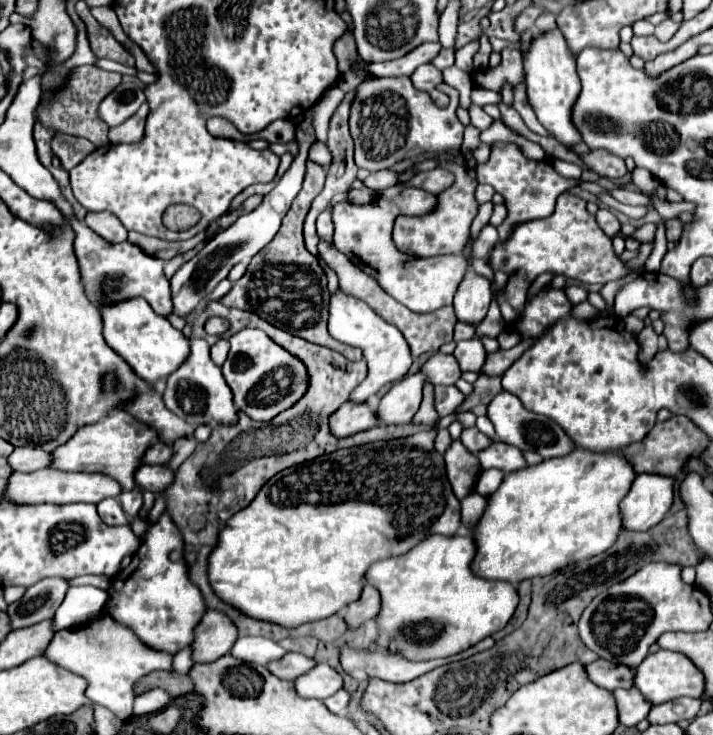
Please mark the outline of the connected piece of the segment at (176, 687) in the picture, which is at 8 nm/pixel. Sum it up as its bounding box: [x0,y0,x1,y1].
[134,672,194,697]

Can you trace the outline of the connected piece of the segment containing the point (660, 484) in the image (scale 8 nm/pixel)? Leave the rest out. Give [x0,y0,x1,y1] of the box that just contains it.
[620,474,676,530]

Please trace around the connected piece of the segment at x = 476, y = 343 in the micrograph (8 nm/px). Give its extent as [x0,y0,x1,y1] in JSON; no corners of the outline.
[454,337,484,372]

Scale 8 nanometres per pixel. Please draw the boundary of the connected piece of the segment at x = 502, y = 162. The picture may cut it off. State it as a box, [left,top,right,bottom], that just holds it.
[476,142,582,242]

